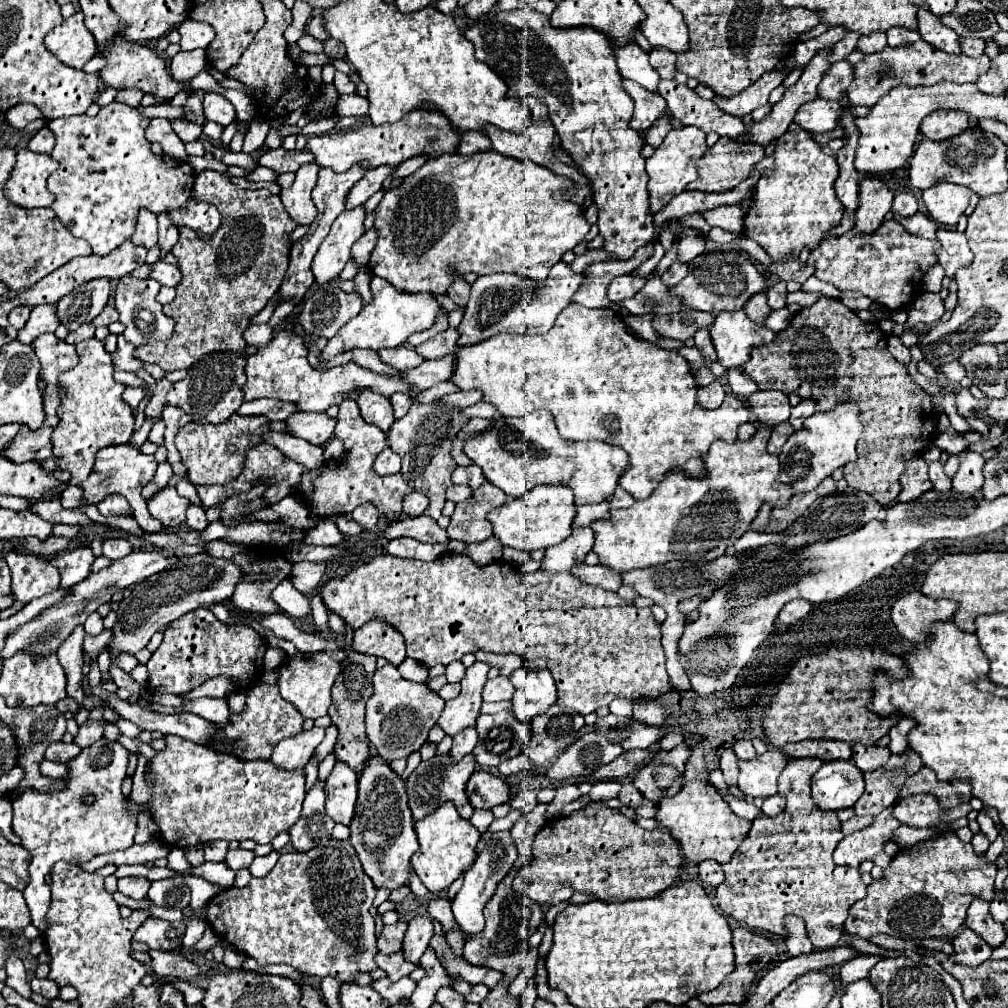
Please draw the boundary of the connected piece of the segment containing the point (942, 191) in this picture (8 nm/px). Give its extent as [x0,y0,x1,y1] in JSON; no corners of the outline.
[922,181,972,227]

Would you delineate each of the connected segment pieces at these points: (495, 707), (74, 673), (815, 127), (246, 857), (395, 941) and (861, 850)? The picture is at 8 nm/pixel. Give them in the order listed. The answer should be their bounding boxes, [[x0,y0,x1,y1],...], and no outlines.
[[480,701,511,714],[58,625,86,705],[794,99,840,133],[226,847,254,871],[378,921,406,955],[834,809,900,867]]

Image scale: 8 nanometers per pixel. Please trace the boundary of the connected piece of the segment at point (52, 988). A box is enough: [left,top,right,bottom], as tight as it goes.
[32,979,60,999]

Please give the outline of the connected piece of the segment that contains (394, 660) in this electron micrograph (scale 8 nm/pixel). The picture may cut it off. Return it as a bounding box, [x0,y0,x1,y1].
[352,619,406,665]

